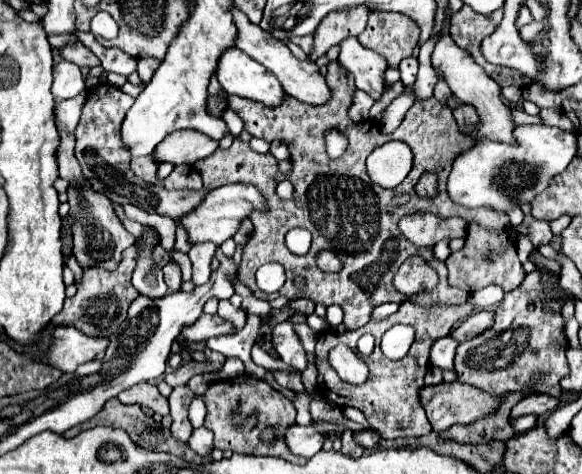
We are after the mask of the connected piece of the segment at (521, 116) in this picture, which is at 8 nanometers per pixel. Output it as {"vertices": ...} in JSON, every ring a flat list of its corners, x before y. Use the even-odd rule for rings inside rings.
{"vertices":[[510,106,511,117,515,124,539,124,539,116,532,116,526,114,522,110,518,110,516,107]]}

